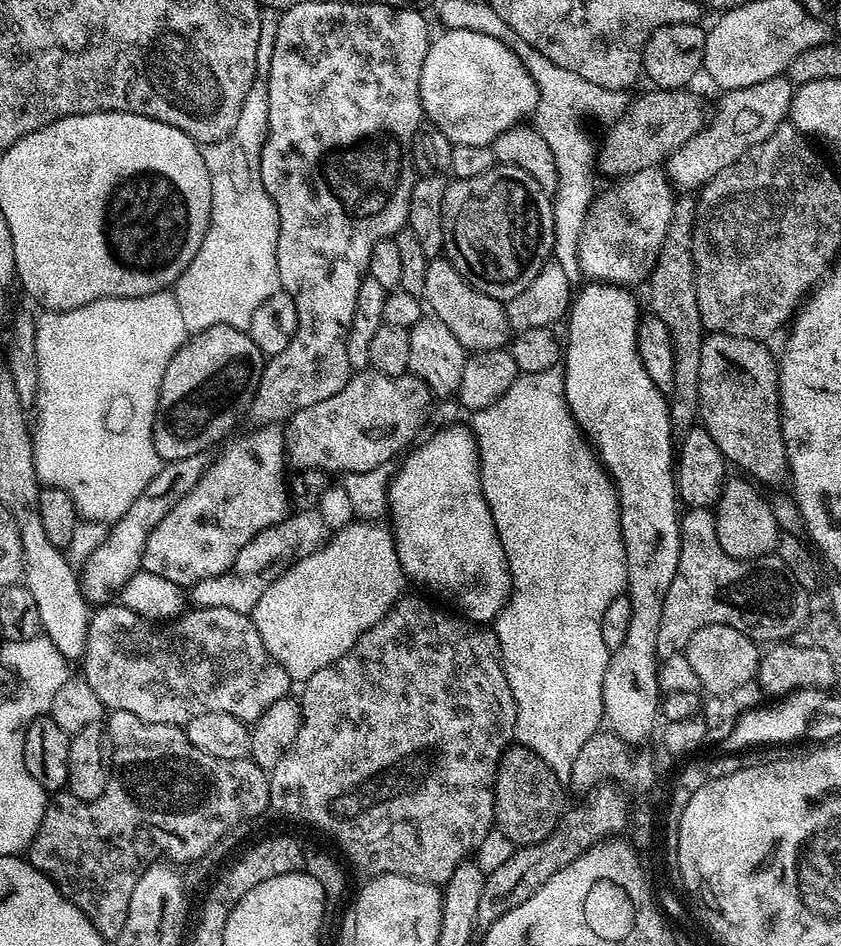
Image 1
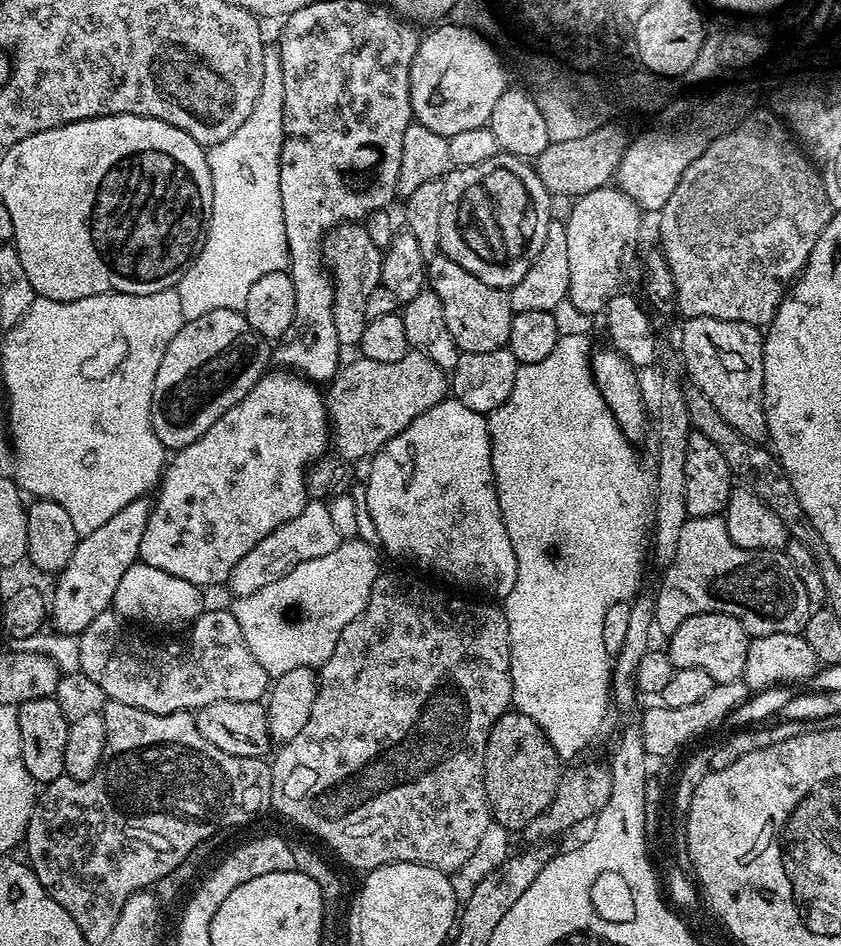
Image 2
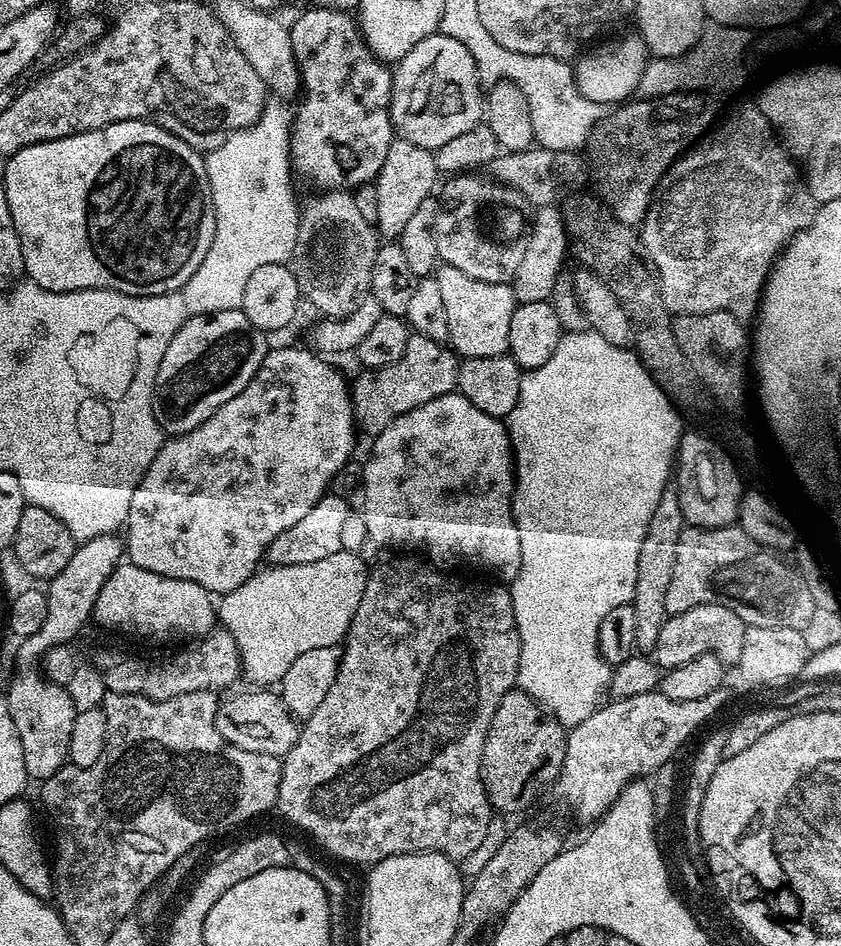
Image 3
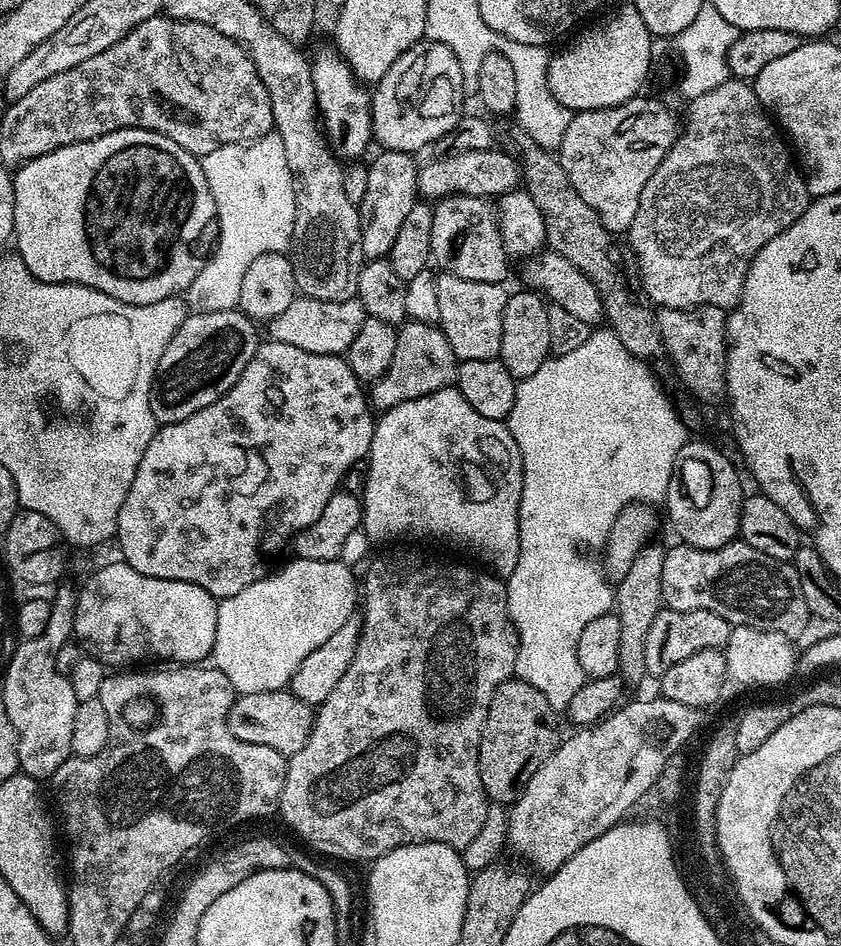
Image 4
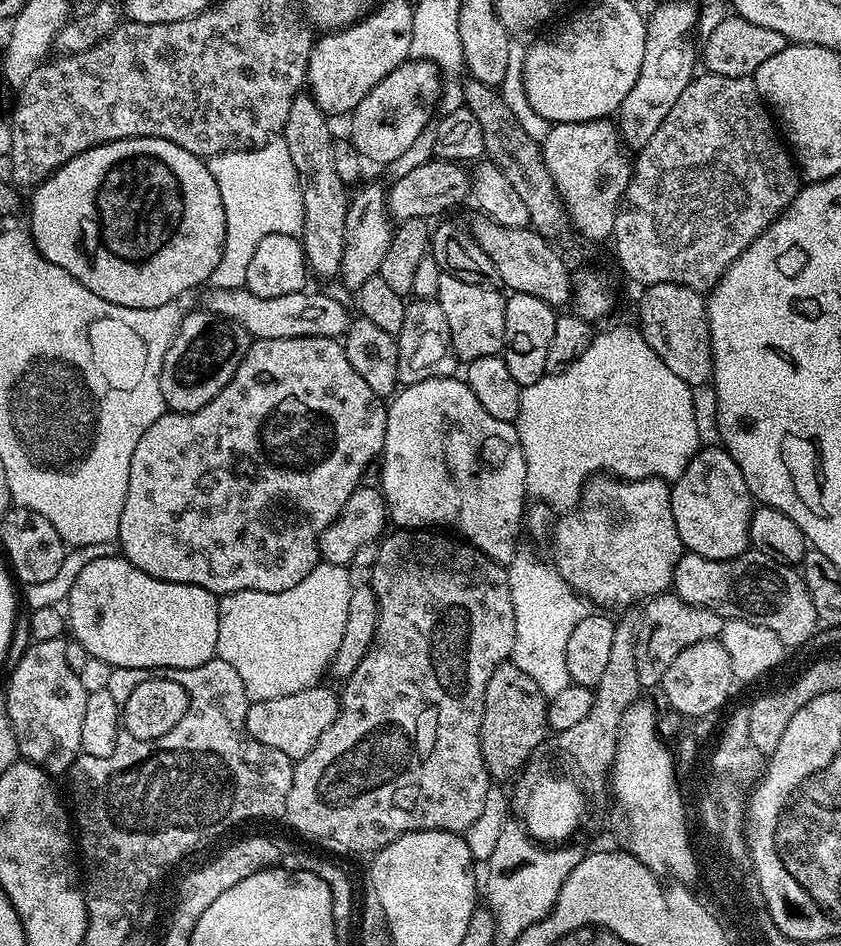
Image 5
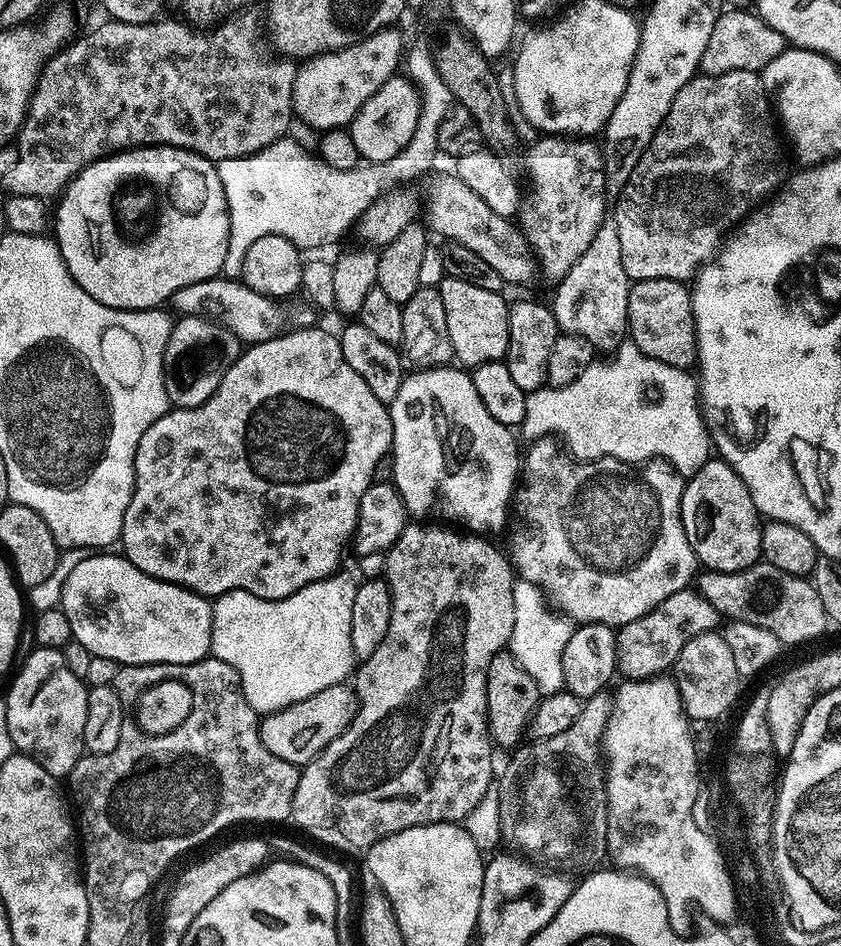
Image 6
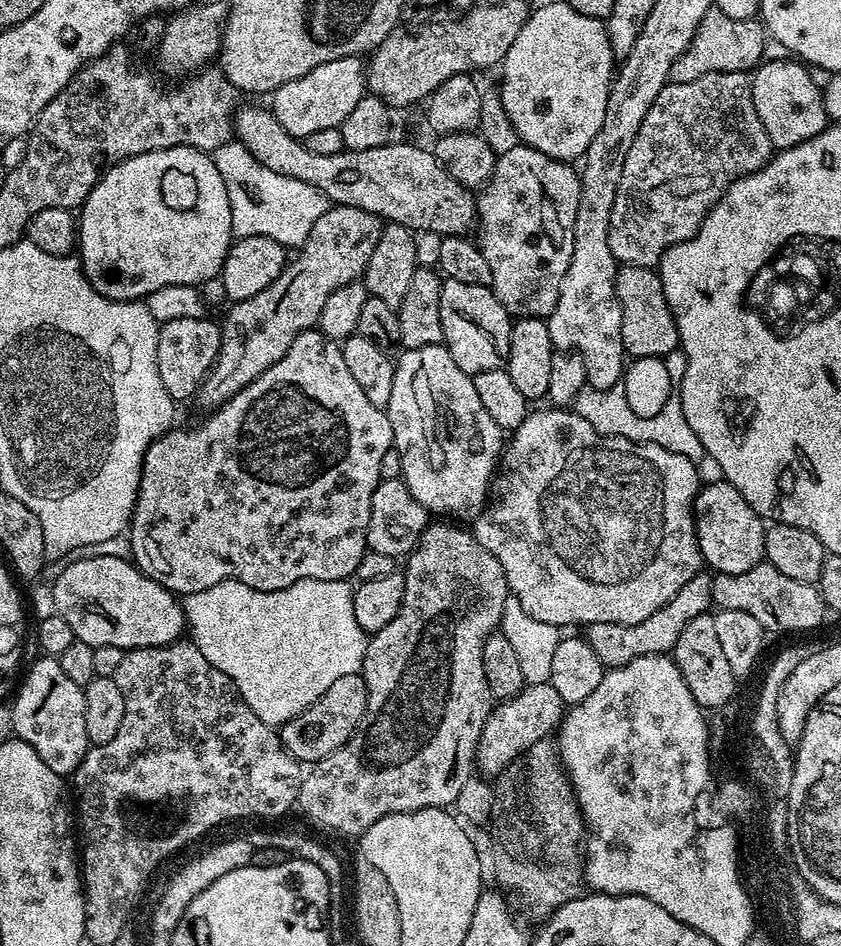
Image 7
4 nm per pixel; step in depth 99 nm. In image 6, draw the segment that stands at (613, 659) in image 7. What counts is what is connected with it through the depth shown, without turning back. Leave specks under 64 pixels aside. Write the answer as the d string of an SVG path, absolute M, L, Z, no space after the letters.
M691 587L678 590L654 610L642 614L642 618L634 618L634 622L626 622L615 629L617 673L629 680L644 680L667 673L690 638L719 629L721 624L718 610L706 602L699 590Z

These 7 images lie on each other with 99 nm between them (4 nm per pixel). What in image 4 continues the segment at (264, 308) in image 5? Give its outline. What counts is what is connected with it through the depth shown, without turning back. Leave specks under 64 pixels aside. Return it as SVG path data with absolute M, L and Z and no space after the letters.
M297 295L282 314L267 323L266 328L271 339L296 346L300 350L314 354L341 355L354 342L366 316L367 312L357 297L343 302L324 302L321 299Z

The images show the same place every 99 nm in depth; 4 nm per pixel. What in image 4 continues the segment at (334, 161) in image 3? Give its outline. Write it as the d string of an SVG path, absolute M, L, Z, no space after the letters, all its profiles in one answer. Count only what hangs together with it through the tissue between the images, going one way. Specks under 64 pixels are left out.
M335 46L320 48L311 53L312 77L316 91L316 107L322 117L325 133L340 136L340 148L352 152L360 143L371 143L372 140L372 92L361 81L356 79L351 66L344 61Z

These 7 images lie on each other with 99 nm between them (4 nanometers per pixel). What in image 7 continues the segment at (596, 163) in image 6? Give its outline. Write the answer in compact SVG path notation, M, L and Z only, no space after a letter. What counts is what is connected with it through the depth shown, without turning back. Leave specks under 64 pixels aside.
M513 143L513 148L496 157L492 177L476 196L478 243L486 262L490 262L492 291L509 316L547 318L558 302L562 278L574 254L574 222L578 214L580 173L569 161L555 160L528 144Z

